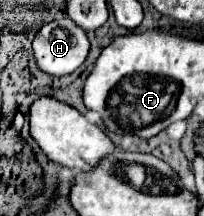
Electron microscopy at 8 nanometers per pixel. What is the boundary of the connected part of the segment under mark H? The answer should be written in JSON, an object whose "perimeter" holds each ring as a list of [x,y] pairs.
{"perimeter":[[[70,18],[44,24],[32,42],[38,68],[52,76],[72,74],[86,60],[88,50],[86,32],[74,26]]]}

